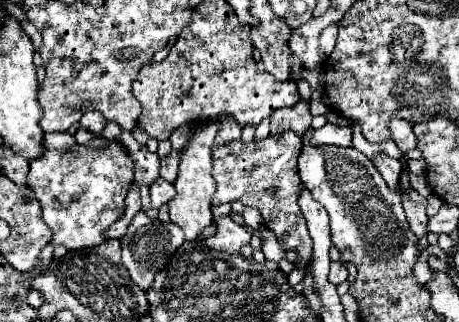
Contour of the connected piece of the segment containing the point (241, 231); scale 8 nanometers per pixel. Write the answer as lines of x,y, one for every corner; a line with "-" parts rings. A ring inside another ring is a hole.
220,216
214,218
216,232
206,240
206,246
218,252
228,252
228,254
238,254
242,246
250,244
250,232
236,224
230,216

